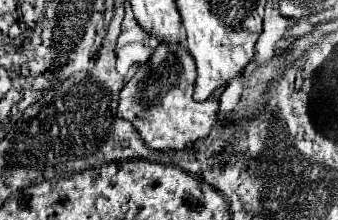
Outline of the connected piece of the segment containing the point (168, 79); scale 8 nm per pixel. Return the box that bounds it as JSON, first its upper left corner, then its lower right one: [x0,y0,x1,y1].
[118,44,224,150]

